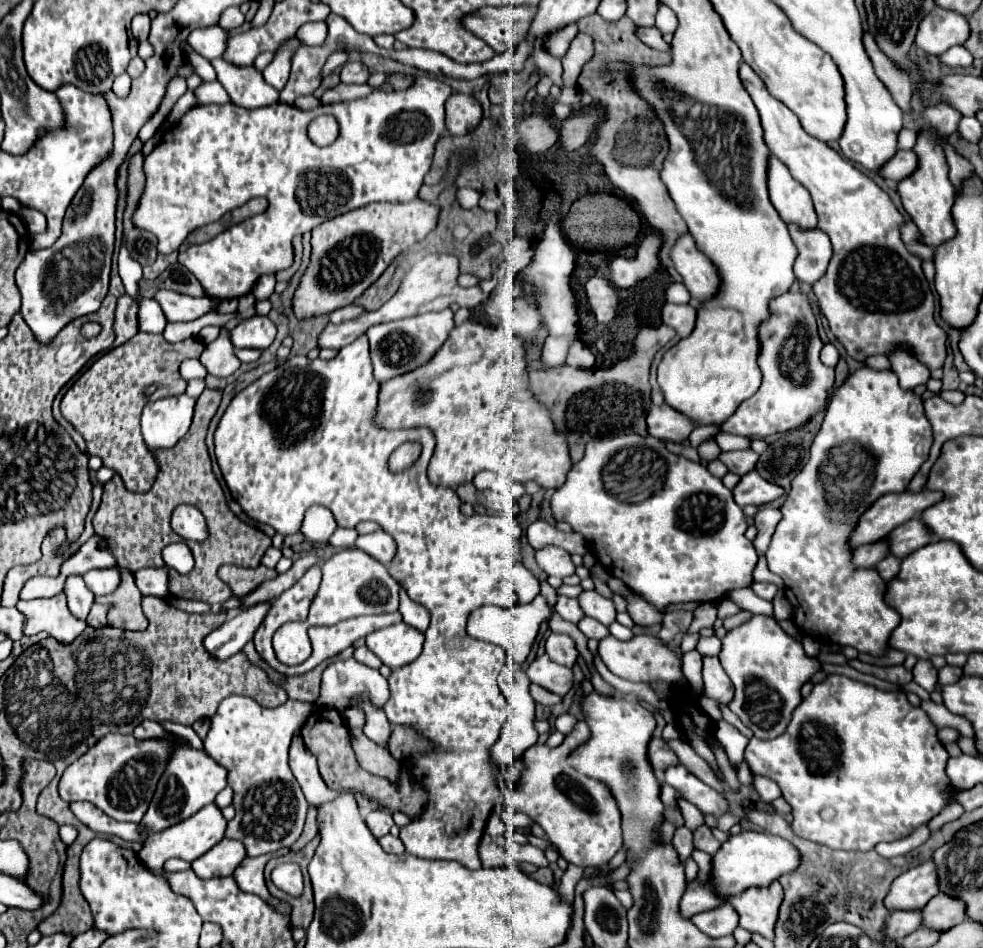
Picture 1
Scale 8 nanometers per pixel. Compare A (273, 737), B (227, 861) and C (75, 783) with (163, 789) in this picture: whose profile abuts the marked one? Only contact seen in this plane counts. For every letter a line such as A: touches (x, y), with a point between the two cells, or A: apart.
A: touches (217, 762)
B: apart
C: touches (159, 779)

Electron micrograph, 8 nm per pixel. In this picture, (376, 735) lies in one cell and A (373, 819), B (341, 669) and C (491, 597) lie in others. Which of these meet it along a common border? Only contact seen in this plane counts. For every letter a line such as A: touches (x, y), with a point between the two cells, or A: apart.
A: apart
B: touches (371, 703)
C: touches (387, 717)

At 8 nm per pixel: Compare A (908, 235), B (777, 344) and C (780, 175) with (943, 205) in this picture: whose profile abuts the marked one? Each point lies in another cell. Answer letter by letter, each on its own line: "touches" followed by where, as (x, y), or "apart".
A: touches (918, 229)
B: apart
C: apart

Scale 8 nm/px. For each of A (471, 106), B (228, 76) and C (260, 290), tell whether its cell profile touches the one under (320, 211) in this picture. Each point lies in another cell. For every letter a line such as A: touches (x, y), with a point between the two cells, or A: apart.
A: touches (444, 112)
B: touches (252, 108)
C: touches (259, 278)

